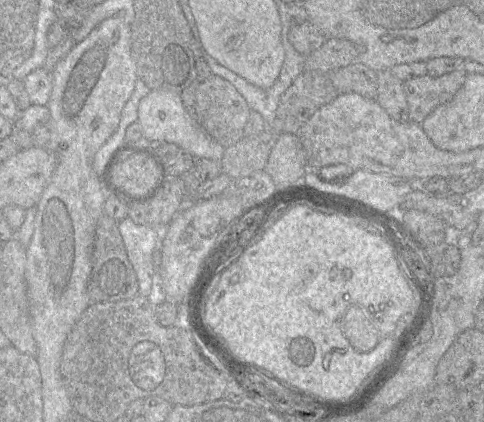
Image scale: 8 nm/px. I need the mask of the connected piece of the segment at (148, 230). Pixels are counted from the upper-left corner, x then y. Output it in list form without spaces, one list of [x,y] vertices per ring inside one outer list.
[[[130,217],[119,221],[118,228],[138,278],[139,295],[148,297],[154,277],[156,229],[149,224],[136,224]]]

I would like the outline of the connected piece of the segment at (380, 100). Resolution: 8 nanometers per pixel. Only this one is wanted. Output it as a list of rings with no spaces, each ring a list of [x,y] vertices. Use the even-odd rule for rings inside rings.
[[[390,70],[378,72],[377,103],[399,123],[410,122],[403,82]]]

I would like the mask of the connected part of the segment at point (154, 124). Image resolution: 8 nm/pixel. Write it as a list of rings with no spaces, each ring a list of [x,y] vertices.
[[[151,90],[140,100],[138,121],[143,137],[150,142],[168,142],[177,145],[196,159],[222,160],[225,148],[211,138],[182,102],[180,93],[166,90]]]

